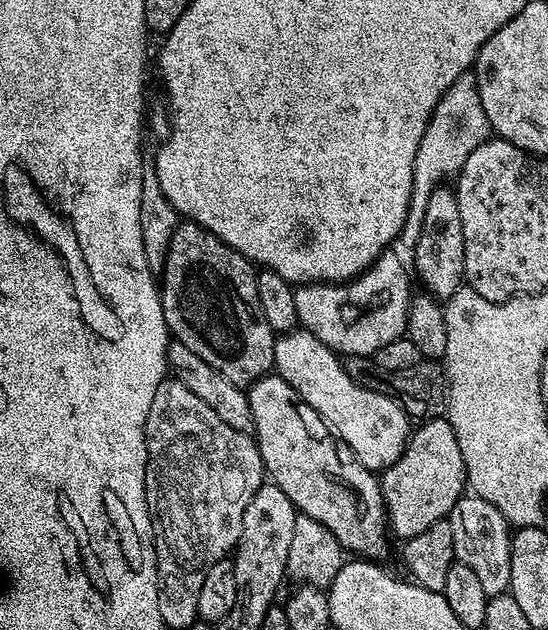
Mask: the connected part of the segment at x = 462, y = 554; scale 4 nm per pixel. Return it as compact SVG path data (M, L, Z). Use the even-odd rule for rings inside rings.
M461 495L452 502L452 511L447 516L450 523L450 531L454 539L454 547L452 552L455 560L459 564L470 567L470 571L474 571L474 575L478 577L478 583L482 583L482 591L486 591L489 597L497 597L508 589L510 583L510 551L512 550L512 533L508 521L502 515L502 511L498 511L498 507L494 507L486 499L475 495Z

